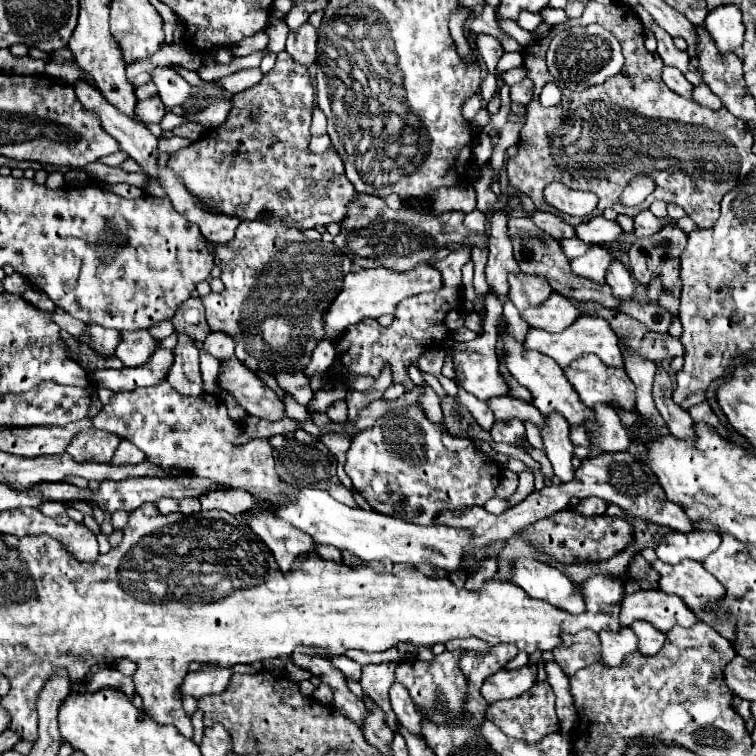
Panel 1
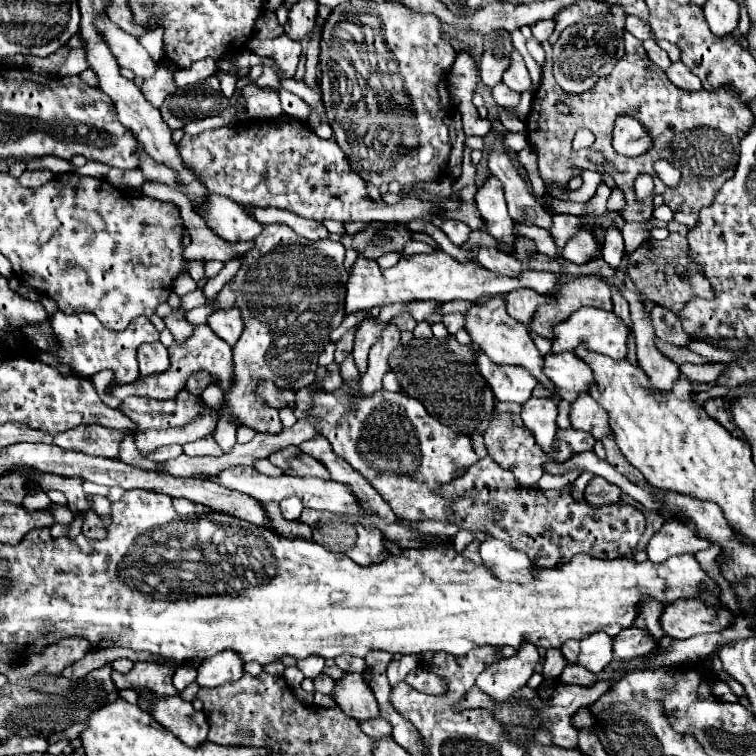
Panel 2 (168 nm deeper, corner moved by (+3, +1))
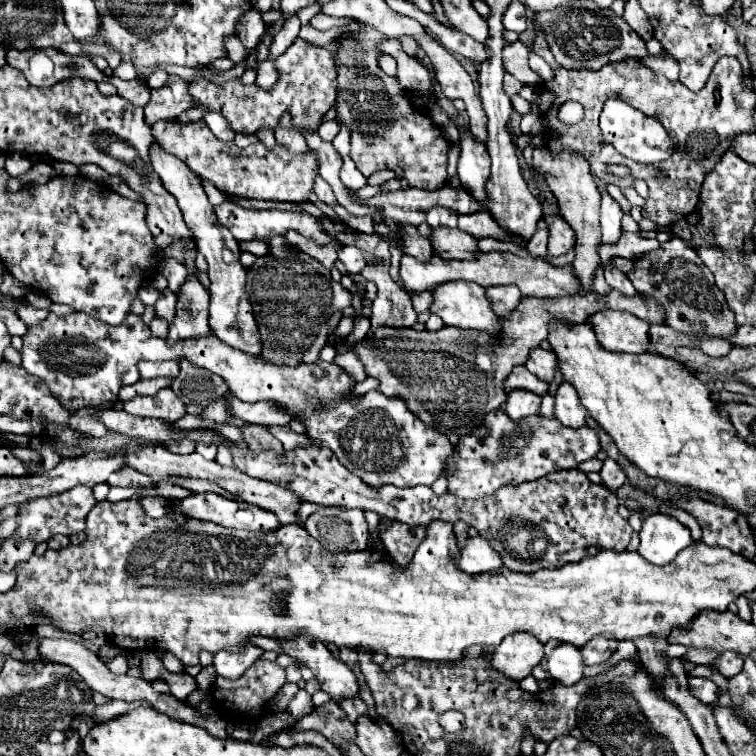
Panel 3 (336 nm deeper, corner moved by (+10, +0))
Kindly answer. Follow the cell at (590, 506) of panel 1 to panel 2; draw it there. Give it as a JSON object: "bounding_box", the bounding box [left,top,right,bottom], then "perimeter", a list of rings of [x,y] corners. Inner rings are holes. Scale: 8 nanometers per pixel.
{"bounding_box":[584,476,621,509],"perimeter":[[[594,476],[584,491],[584,499],[587,505],[595,509],[603,505],[615,505],[621,499],[621,489],[613,487],[613,484],[603,477]]]}

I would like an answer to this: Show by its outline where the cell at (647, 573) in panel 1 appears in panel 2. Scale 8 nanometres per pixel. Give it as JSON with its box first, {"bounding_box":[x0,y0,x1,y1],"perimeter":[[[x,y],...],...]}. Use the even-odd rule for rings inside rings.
{"bounding_box":[635,599,665,641],"perimeter":[[[647,599],[647,601],[639,607],[639,615],[637,615],[639,619],[635,619],[635,627],[645,629],[649,635],[655,637],[655,641],[665,635],[665,631],[659,627],[661,609],[663,609],[661,603],[657,603],[655,599]]]}

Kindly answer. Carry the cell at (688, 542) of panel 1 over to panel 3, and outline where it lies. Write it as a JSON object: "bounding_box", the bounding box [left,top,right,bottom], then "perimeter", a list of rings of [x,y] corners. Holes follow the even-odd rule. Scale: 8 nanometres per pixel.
{"bounding_box":[638,514,694,564],"perimeter":[[[652,514],[642,522],[638,554],[652,564],[670,564],[680,550],[694,540],[690,530],[676,518],[666,514]]]}

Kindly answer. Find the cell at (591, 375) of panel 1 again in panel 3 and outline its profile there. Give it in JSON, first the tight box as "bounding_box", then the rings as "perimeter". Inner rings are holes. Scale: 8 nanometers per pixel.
{"bounding_box":[526,348,556,382],"perimeter":[[[534,348],[530,354],[528,354],[528,360],[526,360],[526,368],[536,374],[538,378],[546,380],[546,382],[552,382],[554,378],[554,370],[556,370],[556,354],[550,352],[550,350],[544,350],[544,348]]]}

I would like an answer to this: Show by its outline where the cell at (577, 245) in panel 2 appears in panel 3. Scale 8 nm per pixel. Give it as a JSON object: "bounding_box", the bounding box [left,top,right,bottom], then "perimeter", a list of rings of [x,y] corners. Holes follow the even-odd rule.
{"bounding_box":[542,214,576,256],"perimeter":[[[544,214],[542,216],[548,224],[548,254],[562,256],[576,244],[574,230],[568,226],[568,222],[560,214]]]}

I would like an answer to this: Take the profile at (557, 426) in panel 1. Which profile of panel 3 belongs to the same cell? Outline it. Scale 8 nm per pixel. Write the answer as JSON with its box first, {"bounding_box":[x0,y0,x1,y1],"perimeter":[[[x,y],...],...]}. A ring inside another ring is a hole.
{"bounding_box":[504,390,540,420],"perimeter":[[[512,390],[504,404],[504,412],[512,420],[520,420],[524,416],[532,416],[540,412],[540,396],[528,390]]]}

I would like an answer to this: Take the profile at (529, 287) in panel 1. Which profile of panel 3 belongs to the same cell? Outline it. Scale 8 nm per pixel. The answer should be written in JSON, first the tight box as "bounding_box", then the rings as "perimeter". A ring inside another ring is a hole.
{"bounding_box":[430,226,478,258],"perimeter":[[[446,226],[432,228],[430,236],[434,254],[442,258],[470,258],[474,256],[474,252],[478,252],[476,242],[478,242],[476,238],[468,236],[460,228],[446,228]]]}

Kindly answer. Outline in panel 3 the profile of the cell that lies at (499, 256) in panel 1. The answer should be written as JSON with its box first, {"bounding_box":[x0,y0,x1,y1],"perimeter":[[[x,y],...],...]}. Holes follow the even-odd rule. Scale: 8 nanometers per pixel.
{"bounding_box":[458,130,490,204],"perimeter":[[[468,130],[460,134],[458,146],[460,146],[460,160],[458,160],[460,182],[464,188],[472,192],[472,196],[478,202],[486,204],[484,184],[490,172],[490,156],[486,152],[486,146],[480,144]]]}

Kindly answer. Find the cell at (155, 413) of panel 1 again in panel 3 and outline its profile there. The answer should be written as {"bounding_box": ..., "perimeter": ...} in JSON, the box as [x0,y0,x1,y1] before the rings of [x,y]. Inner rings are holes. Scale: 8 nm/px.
{"bounding_box":[124,386,186,420],"perimeter":[[[170,386],[162,388],[156,396],[134,398],[124,402],[124,410],[134,416],[152,416],[164,420],[180,420],[182,416],[186,416],[186,404],[174,394]]]}

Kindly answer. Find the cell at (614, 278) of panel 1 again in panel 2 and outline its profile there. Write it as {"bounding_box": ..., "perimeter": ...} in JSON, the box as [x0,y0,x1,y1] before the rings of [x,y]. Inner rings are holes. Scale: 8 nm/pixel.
{"bounding_box":[601,223,625,269],"perimeter":[[[613,223],[605,231],[605,241],[603,241],[603,247],[601,247],[601,257],[609,263],[611,269],[619,269],[621,261],[623,261],[623,251],[625,251],[625,245],[623,245],[623,237],[621,237],[619,225]]]}

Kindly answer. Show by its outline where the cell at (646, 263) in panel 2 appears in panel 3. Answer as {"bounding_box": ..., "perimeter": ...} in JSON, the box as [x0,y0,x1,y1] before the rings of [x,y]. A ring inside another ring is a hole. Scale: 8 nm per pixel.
{"bounding_box":[628,238,738,338],"perimeter":[[[674,238],[672,262],[662,262],[652,254],[644,254],[640,260],[634,262],[634,266],[634,272],[628,274],[634,288],[648,296],[656,296],[656,300],[666,306],[670,328],[680,332],[704,332],[714,338],[730,338],[736,332],[738,324],[724,300],[724,294],[714,282],[714,274],[702,264],[700,256],[680,238]]]}

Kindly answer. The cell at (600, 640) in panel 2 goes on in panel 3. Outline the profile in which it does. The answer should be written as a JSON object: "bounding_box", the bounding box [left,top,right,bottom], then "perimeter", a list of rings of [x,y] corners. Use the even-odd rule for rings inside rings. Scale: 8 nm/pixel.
{"bounding_box":[546,644,584,686],"perimeter":[[[560,644],[558,648],[554,648],[548,658],[546,658],[546,674],[550,678],[554,678],[556,682],[564,684],[564,686],[572,686],[582,678],[582,670],[584,670],[584,662],[580,660],[580,650],[572,644]]]}

